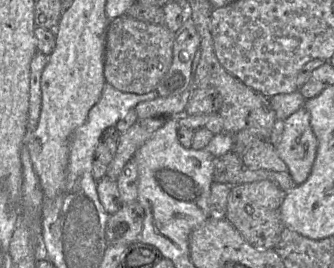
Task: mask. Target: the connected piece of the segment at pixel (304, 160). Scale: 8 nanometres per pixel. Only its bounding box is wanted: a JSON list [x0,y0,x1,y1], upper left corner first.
[271,107,317,185]

